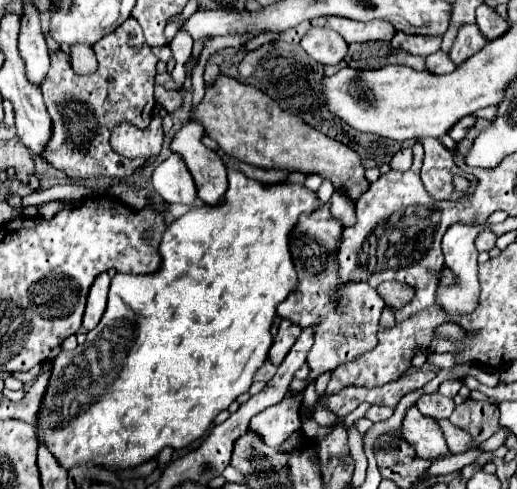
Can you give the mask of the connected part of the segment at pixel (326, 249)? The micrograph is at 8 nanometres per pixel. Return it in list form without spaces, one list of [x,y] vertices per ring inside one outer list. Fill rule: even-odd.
[[[329,202],[323,204],[313,214],[303,214],[299,224],[291,234],[291,256],[297,268],[299,284],[295,292],[277,308],[281,318],[289,318],[299,326],[315,324],[315,344],[309,350],[307,364],[311,366],[311,376],[307,382],[313,382],[319,374],[335,370],[343,362],[351,362],[375,346],[379,332],[379,318],[385,308],[383,298],[365,282],[341,284],[337,278],[335,252],[339,246],[343,226],[335,222],[329,212]]]

